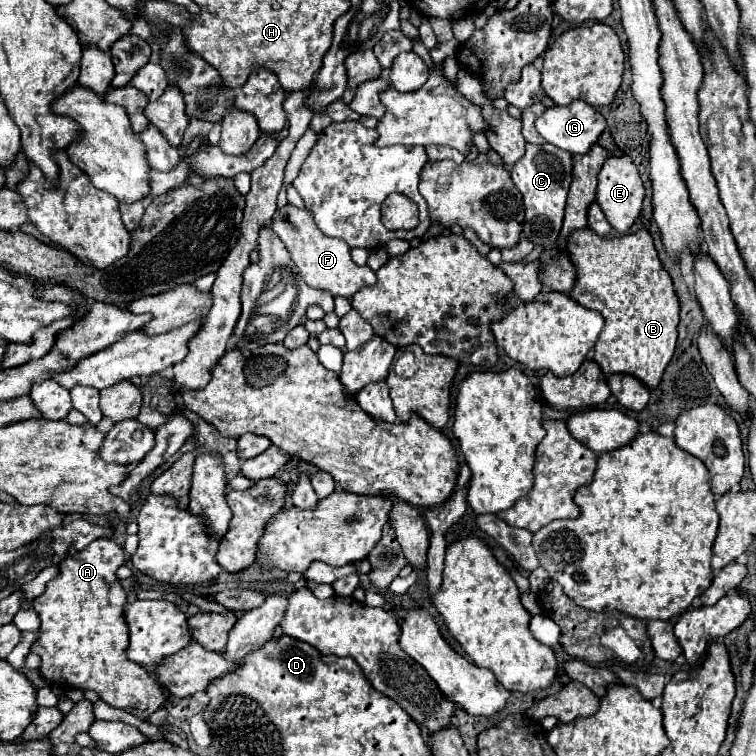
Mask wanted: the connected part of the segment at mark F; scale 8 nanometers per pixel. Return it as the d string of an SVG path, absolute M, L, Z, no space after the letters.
M286 203L274 213L270 227L278 235L278 239L286 245L302 279L314 289L328 289L334 297L342 295L350 299L358 289L376 283L376 275L368 265L360 267L352 261L350 247L346 241L330 239L324 233L320 233L312 211L308 211L306 207L294 207L292 203Z

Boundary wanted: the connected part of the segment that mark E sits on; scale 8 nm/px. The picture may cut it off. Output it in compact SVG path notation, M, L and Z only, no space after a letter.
M628 155L620 157L608 157L598 173L598 189L596 189L596 203L600 205L606 221L612 225L614 231L626 233L632 223L638 219L640 209L642 209L642 199L644 199L644 187L638 175L636 165Z

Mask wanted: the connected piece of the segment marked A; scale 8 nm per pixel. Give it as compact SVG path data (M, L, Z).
M106 537L92 541L84 551L70 549L68 557L60 563L60 575L48 583L46 591L38 599L25 601L22 609L34 607L40 617L40 629L38 629L40 635L32 643L30 651L40 655L42 659L40 673L48 683L64 691L92 689L108 705L124 709L146 721L154 711L162 709L168 703L168 697L164 695L156 679L150 677L142 665L136 665L128 661L128 657L124 657L124 649L128 647L128 629L124 625L126 593L120 587L120 581L116 579L116 569L122 563L124 563L124 549Z

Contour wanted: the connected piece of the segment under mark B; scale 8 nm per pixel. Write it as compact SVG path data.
M576 229L566 239L566 249L576 267L576 285L570 297L588 309L596 309L606 321L594 345L596 363L604 375L630 373L654 389L674 355L680 307L650 233L640 229L622 237L602 237L590 229Z

